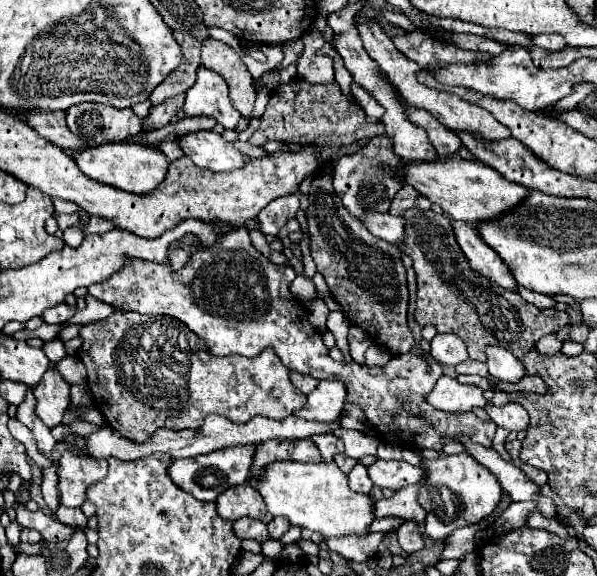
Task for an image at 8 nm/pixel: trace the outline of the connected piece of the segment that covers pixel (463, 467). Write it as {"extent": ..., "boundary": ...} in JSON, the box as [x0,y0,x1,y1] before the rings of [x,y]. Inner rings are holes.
{"extent":[419,453,503,539],"boundary":[[[467,453],[423,461],[421,467],[427,471],[429,481],[427,481],[427,487],[423,487],[419,493],[419,505],[427,511],[425,533],[431,539],[443,539],[445,535],[449,535],[459,527],[479,523],[481,519],[493,513],[493,509],[501,499],[503,489],[499,485],[499,479],[493,477],[487,467],[477,463]],[[429,497],[441,497],[441,499],[437,503],[435,499],[429,499]]]}

